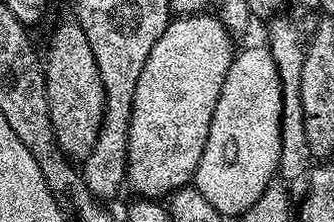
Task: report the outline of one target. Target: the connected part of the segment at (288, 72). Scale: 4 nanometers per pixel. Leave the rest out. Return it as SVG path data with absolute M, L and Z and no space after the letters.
M276 16L269 21L267 49L277 66L282 86L281 106L281 158L278 161L279 177L288 182L302 181L309 175L312 157L304 133L304 114L302 112L301 78L304 48L295 26L285 16Z

